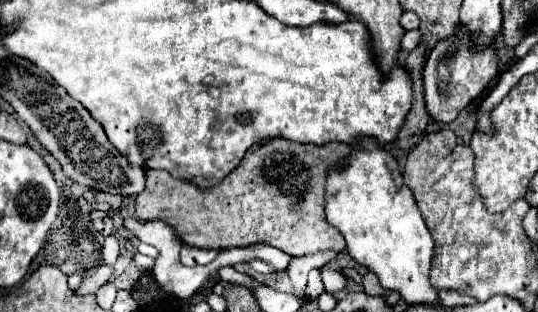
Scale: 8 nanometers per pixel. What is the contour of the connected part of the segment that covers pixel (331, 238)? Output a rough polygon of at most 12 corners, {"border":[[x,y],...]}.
{"border":[[267,138],[203,190],[147,170],[139,220],[193,248],[345,250],[323,212],[347,144]]}

